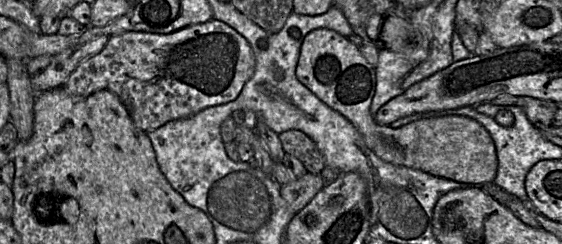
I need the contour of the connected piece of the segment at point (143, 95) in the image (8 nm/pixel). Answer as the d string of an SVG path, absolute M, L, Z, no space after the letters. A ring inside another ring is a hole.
M213 18L207 22L187 26L169 34L130 31L120 35L111 36L109 37L106 46L101 50L101 52L88 57L76 67L76 69L71 73L62 88L68 95L75 99L86 98L92 93L99 90L109 90L113 92L118 96L118 98L126 108L134 125L147 133L159 128L169 121L191 117L207 107L225 104L235 100L240 94L246 82L252 77L254 71L255 55L249 42L229 25Z

